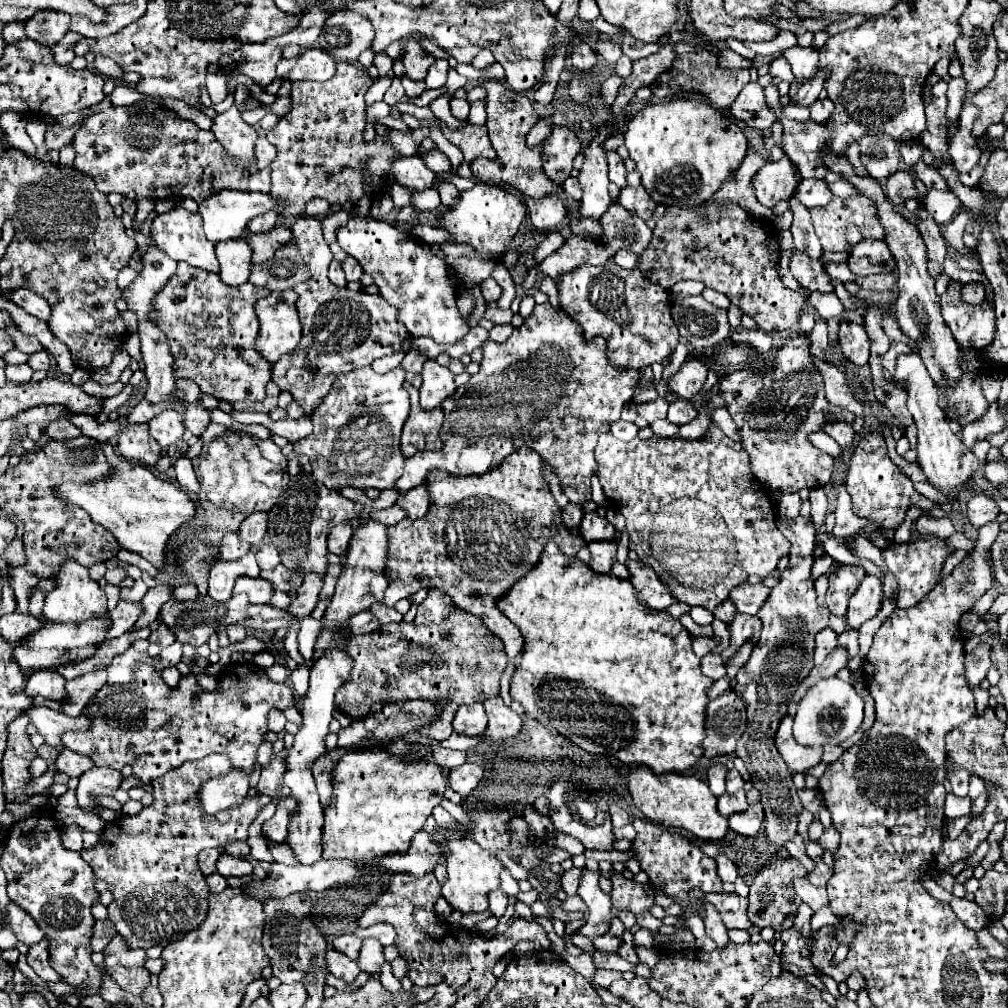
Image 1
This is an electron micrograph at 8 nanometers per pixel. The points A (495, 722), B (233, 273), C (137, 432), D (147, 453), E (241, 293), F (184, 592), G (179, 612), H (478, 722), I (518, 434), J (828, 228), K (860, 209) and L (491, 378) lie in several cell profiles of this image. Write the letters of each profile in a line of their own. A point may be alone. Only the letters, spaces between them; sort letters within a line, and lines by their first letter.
A
B
C D
E
F
G
H
I L
J K

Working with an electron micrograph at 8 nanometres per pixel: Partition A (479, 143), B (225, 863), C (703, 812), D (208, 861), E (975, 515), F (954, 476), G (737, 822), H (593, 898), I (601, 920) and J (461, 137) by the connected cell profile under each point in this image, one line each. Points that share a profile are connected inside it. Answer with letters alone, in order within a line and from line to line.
A J
B
C
D
E
F
G
H I

